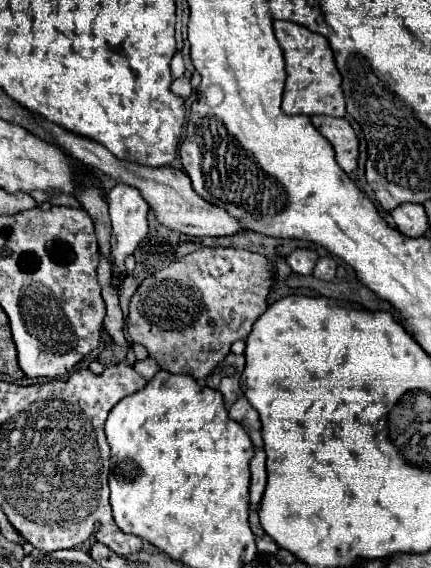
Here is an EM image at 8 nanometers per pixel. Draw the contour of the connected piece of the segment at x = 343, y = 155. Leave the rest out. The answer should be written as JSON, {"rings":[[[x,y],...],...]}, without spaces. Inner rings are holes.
{"rings":[[[311,116],[311,122],[335,148],[335,158],[339,166],[345,172],[353,172],[357,168],[359,158],[359,140],[351,124],[345,118],[331,116]]]}

